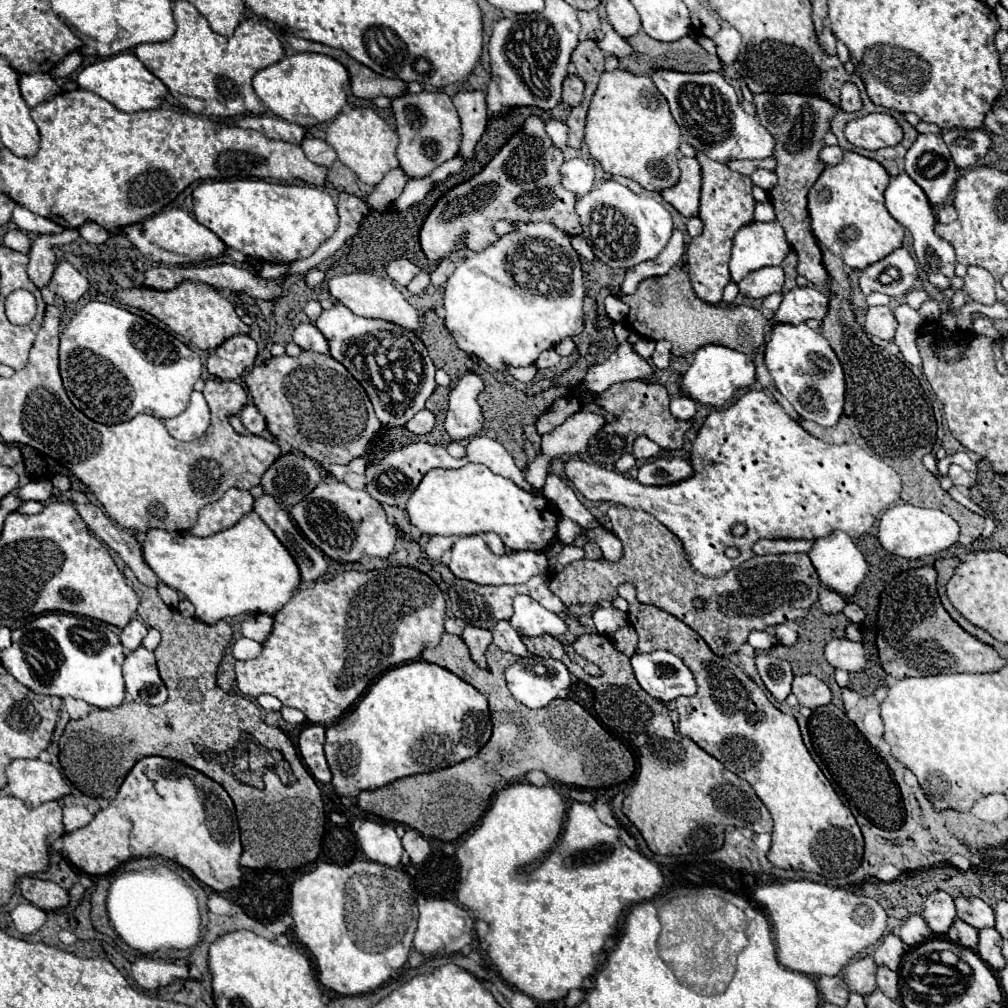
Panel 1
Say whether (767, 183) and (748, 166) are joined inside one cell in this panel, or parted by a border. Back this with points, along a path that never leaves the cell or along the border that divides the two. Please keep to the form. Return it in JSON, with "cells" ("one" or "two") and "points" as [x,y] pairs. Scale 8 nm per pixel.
{"cells":"two","points":[[750,177],[757,169],[768,169],[775,171]]}

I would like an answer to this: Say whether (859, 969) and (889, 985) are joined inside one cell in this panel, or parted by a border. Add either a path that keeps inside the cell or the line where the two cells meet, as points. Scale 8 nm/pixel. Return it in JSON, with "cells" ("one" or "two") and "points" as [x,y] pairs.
{"cells":"two","points":[[877,989],[876,974],[878,966]]}

